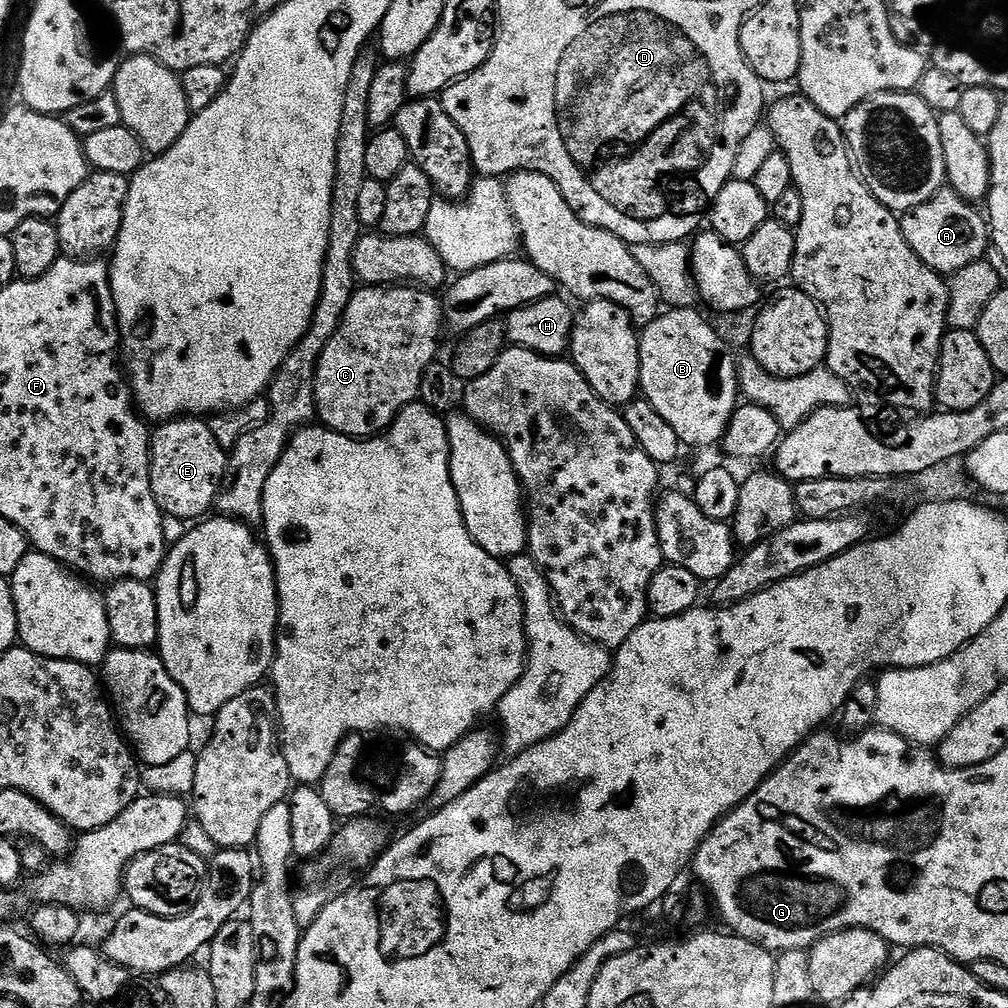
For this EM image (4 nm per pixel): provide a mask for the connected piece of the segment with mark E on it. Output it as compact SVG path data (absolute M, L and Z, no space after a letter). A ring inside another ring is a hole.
M177 418L161 423L150 440L152 449L152 489L161 513L176 520L196 522L213 511L224 471L228 469L228 452L220 449L209 421L204 418Z

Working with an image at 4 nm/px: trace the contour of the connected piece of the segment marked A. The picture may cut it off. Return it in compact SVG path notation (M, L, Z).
M943 187L922 206L912 208L899 217L900 229L914 254L926 266L941 274L955 274L966 266L985 259L990 248L990 229L987 219L975 203L963 200L950 187Z

